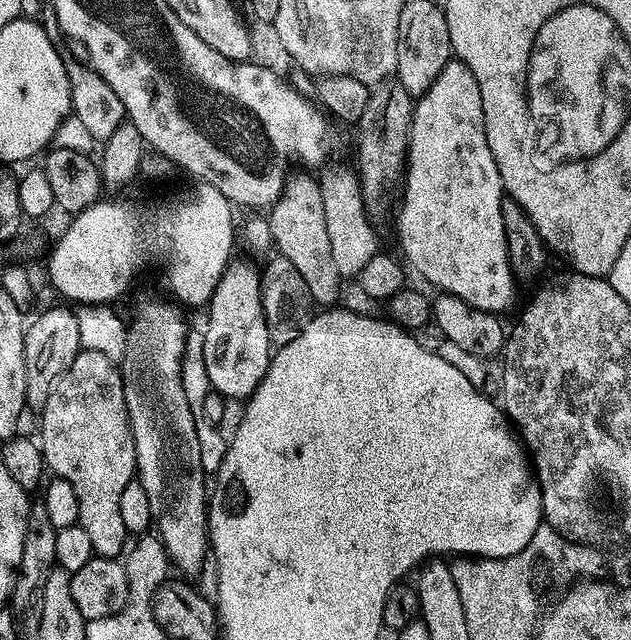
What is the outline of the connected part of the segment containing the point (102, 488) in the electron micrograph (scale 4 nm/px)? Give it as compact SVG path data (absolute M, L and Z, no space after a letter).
M82 348L75 360L71 360L71 368L67 368L67 372L59 376L55 388L51 388L51 396L47 396L47 404L40 410L39 418L39 445L44 465L50 475L69 481L75 490L78 500L76 525L87 532L96 557L117 558L126 549L127 541L123 520L119 516L119 499L123 488L127 488L127 484L134 481L137 472L135 440L131 436L131 424L125 403L125 381L121 379L118 363L103 356L103 352Z

